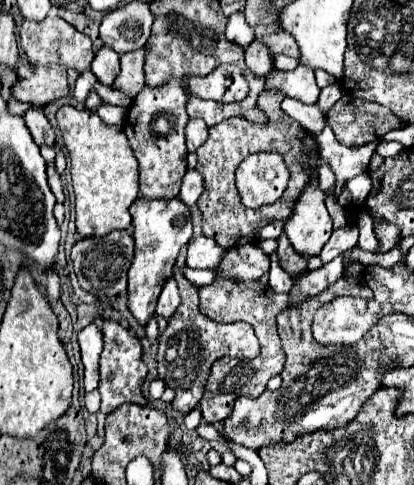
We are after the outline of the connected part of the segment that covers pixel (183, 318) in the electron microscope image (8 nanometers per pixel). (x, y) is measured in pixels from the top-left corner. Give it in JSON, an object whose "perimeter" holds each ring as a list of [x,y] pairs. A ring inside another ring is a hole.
{"perimeter":[[[174,268],[174,278],[180,288],[182,304],[178,308],[178,316],[170,320],[164,334],[158,338],[160,346],[158,346],[156,360],[158,360],[160,378],[166,382],[168,388],[176,392],[176,398],[172,400],[172,408],[182,414],[188,414],[190,410],[198,406],[202,398],[210,366],[222,356],[240,358],[240,360],[258,356],[258,338],[254,336],[254,330],[250,328],[250,324],[244,324],[244,322],[218,324],[206,318],[204,314],[200,314],[198,312],[198,288],[192,286],[192,282],[188,282],[182,276],[180,268]]]}

